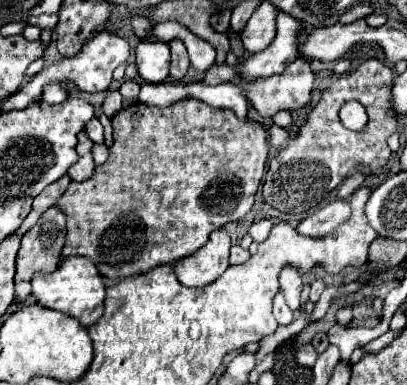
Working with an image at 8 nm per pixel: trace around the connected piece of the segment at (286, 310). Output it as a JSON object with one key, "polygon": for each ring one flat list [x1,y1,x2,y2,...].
{"polygon":[[278,291,278,293,274,295,274,317,276,317,278,323,284,323,284,325,294,319,294,313,292,313,292,309,286,305,282,291]]}

